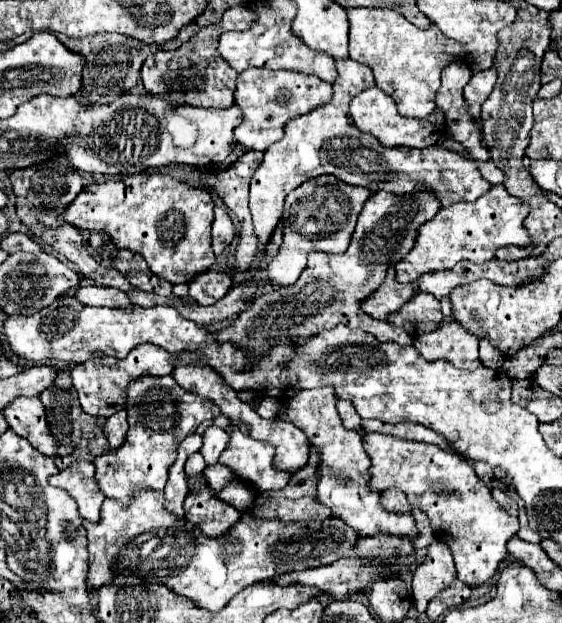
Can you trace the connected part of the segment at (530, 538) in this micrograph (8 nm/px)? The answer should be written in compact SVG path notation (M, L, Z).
M513 496L513 500L519 504L519 522L521 522L521 530L517 532L517 536L521 538L521 540L525 540L525 542L533 542L533 544L541 544L541 536L537 534L537 532L533 532L531 528L529 528L529 524L527 524L527 514L525 514L525 508L523 508L523 502L517 498L517 496Z

